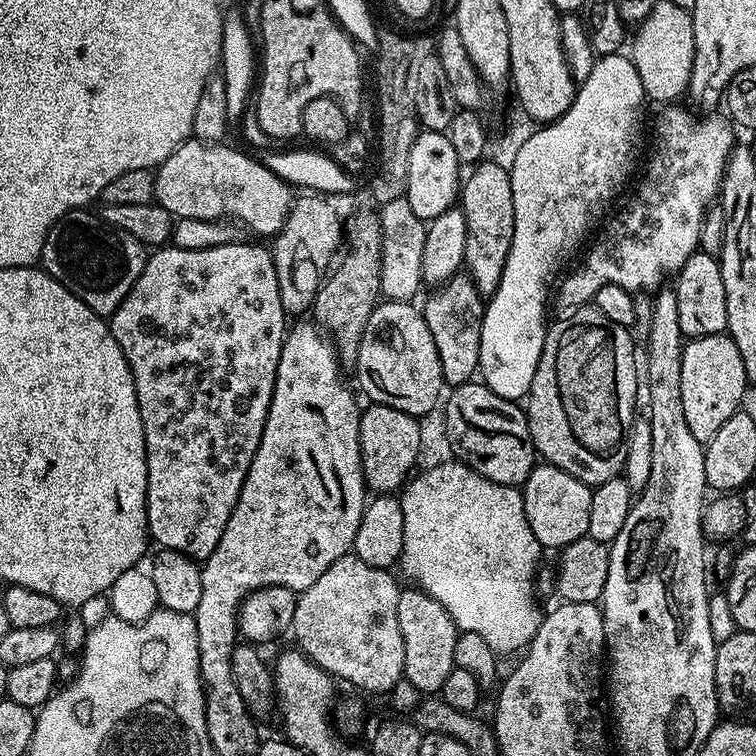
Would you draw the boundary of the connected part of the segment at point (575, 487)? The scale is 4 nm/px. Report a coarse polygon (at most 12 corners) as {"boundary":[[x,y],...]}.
{"boundary":[[540,462],[522,486],[541,549],[588,534],[592,488]]}

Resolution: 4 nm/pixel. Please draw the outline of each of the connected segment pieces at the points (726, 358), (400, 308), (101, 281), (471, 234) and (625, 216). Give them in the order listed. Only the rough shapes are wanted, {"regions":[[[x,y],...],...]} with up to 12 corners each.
{"regions":[[[726,335],[684,344],[682,411],[714,438],[750,387]],[[415,303],[376,305],[354,375],[371,403],[424,418],[446,381]],[[92,210],[50,230],[39,263],[108,318],[146,248]],[[481,161],[463,181],[464,265],[497,289],[514,232],[511,173]],[[720,114],[656,120],[628,205],[559,281],[655,293],[698,251],[737,140]]]}

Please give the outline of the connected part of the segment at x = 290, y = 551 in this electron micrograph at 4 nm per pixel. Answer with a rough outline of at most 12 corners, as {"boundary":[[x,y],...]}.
{"boundary":[[315,323],[284,338],[262,442],[201,572],[200,659],[244,599],[353,551],[362,408]]}

